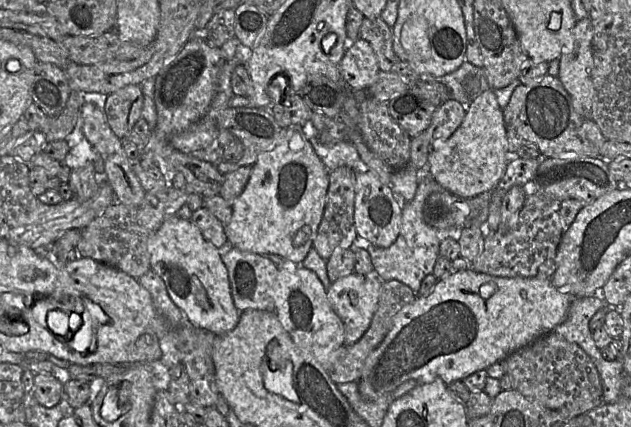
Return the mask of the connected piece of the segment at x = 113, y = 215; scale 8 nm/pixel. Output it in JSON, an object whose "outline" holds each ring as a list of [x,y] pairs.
{"outline":[[[168,185],[162,190],[146,192],[139,206],[114,203],[82,229],[82,238],[76,248],[83,257],[92,258],[139,279],[151,269],[148,251],[150,237],[166,218],[177,214],[179,209],[186,204],[190,194],[187,189],[179,190]]]}

